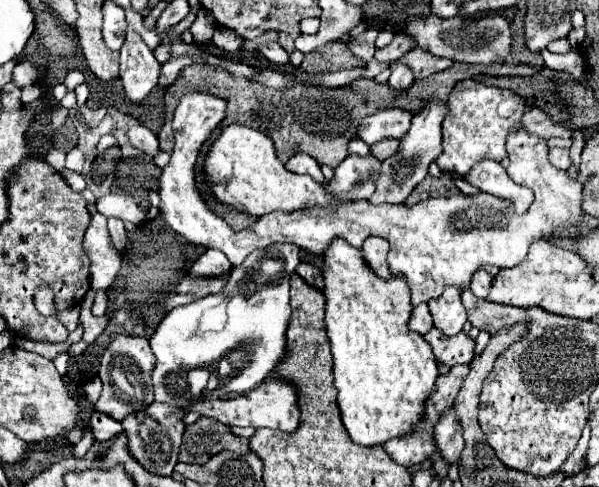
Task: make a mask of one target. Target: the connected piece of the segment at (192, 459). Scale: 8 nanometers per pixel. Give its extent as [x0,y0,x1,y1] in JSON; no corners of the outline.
[178,416,248,464]

